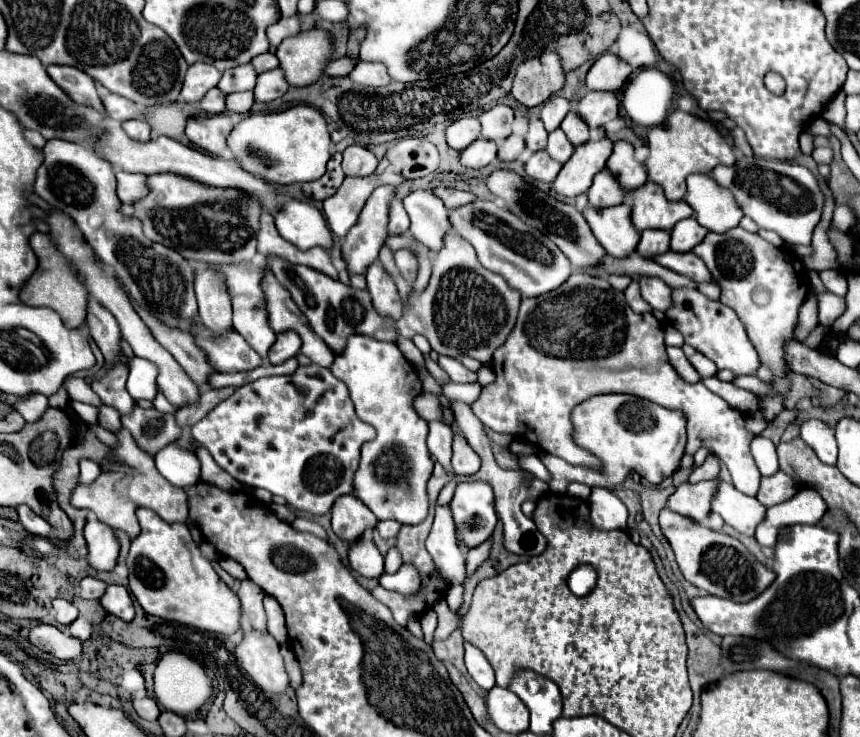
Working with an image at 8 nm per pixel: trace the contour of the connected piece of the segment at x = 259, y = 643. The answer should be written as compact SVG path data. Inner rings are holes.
M245 631L241 643L235 647L235 655L249 677L265 691L283 693L287 689L289 677L283 667L279 645L267 631Z

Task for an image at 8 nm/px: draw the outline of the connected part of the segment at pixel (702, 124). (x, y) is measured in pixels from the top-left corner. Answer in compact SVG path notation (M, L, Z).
M673 111L661 125L653 127L647 135L649 139L649 159L645 161L647 179L663 187L669 201L681 201L685 197L685 179L691 173L711 173L717 165L733 165L735 155L731 145L719 135L719 131L709 123L693 117L691 113Z

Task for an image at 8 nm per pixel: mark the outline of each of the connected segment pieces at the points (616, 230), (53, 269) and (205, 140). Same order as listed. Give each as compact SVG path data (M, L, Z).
M621 203L617 207L609 207L607 211L583 211L593 235L603 245L603 249L617 257L627 259L639 243L639 231L631 223L631 207L627 203Z
M33 233L29 237L29 245L33 247L39 265L37 265L35 273L23 283L21 293L19 293L21 301L31 307L49 307L59 313L59 317L67 329L77 329L85 321L85 303L87 303L85 287L81 287L81 283L77 283L77 279L73 279L73 271L69 271L69 267L65 267L65 259L61 259L61 255L57 255L57 251L53 251L53 243L49 243L49 235Z
M205 115L187 121L185 135L187 139L203 149L209 155L225 155L227 151L227 137L233 131L235 123L229 115Z

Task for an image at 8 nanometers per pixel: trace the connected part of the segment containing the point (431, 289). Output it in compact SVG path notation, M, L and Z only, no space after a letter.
M449 233L445 237L445 247L439 251L437 259L433 261L433 273L427 289L421 295L415 295L415 293L409 295L409 303L405 307L403 319L415 333L421 333L423 337L427 337L427 341L431 343L431 349L437 351L439 355L447 355L453 359L459 359L461 355L469 355L481 361L483 365L489 365L493 361L493 351L507 341L511 329L515 327L519 303L521 303L519 291L513 291L499 275L485 271L473 247L465 239L461 239L461 235Z

